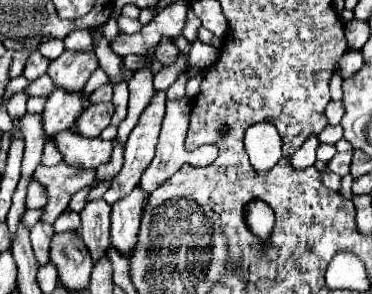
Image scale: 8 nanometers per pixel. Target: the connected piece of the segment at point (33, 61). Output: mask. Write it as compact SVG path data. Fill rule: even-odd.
M34 50L34 52L28 56L28 60L26 60L26 66L24 66L22 76L24 76L28 82L32 82L32 80L40 78L42 74L46 74L46 68L48 68L48 60L44 60L44 56L40 56L38 50Z

